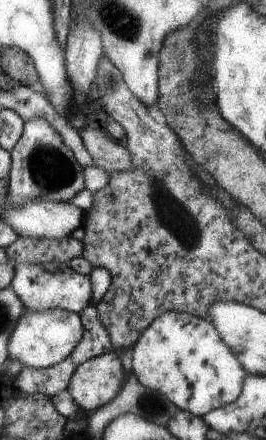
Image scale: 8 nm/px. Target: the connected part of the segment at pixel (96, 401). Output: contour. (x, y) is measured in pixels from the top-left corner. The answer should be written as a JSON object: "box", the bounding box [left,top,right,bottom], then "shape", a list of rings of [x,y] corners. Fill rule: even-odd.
{"box":[66,351,125,415],"shape":[[[111,351],[79,364],[66,389],[81,413],[88,415],[113,400],[125,379],[120,356]]]}

